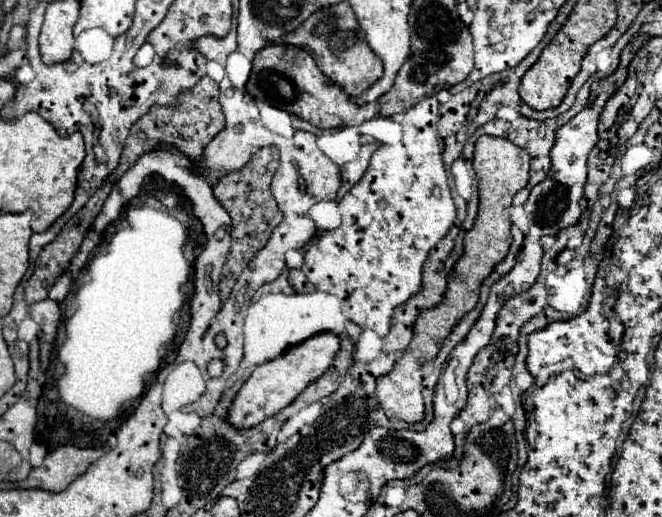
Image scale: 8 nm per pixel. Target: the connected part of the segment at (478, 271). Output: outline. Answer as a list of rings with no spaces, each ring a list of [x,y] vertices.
[[[492,135],[478,137],[474,151],[474,171],[478,175],[480,211],[474,227],[464,237],[464,255],[454,265],[454,271],[448,277],[448,291],[444,295],[444,301],[438,307],[420,313],[414,325],[412,343],[408,345],[404,355],[396,361],[394,369],[388,375],[380,377],[376,383],[376,395],[386,417],[396,417],[406,423],[420,423],[424,419],[422,365],[426,361],[432,361],[440,353],[444,339],[462,321],[462,317],[476,307],[482,281],[508,255],[508,249],[512,245],[512,233],[510,233],[512,197],[522,187],[526,187],[528,169],[530,169],[530,155],[526,149],[516,147],[512,141],[504,137],[492,137]]]

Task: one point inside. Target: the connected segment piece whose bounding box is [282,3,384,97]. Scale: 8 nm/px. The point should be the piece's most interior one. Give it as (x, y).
(333, 36)

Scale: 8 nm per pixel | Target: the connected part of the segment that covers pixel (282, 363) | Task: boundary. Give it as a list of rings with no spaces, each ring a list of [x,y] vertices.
[[[320,333],[296,347],[288,349],[288,353],[284,353],[264,365],[258,365],[254,369],[254,373],[250,375],[250,379],[238,391],[234,403],[228,411],[228,423],[238,429],[248,429],[248,427],[254,427],[254,425],[262,423],[264,419],[276,415],[278,411],[288,407],[310,383],[314,383],[328,371],[328,367],[332,365],[338,351],[340,351],[340,337],[336,333]]]

